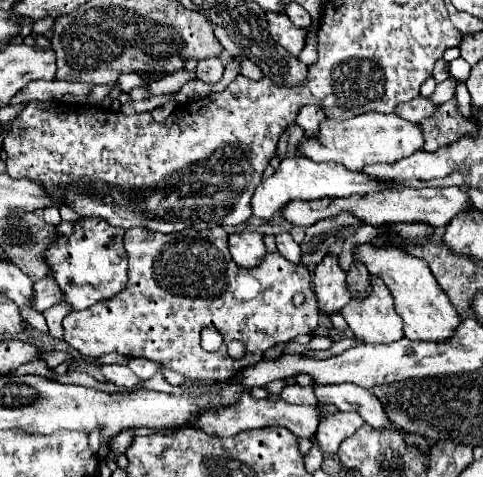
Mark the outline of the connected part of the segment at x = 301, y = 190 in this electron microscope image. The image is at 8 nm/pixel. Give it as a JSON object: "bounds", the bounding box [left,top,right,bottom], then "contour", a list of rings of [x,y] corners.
{"bounds":[252,156,396,220],"contour":[[[304,156],[286,158],[280,162],[280,168],[274,172],[272,178],[262,180],[258,192],[254,192],[252,212],[258,218],[270,220],[282,206],[290,200],[322,200],[322,198],[350,198],[354,194],[370,194],[370,192],[384,192],[388,188],[396,188],[392,180],[376,178],[364,172],[354,172],[344,168],[342,164],[334,162],[314,162]]]}

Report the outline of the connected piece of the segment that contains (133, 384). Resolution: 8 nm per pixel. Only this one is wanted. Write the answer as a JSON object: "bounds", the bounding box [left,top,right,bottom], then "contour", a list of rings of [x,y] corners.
{"bounds":[100,364,142,390],"contour":[[[110,364],[110,366],[102,366],[100,368],[102,376],[116,384],[116,386],[124,386],[128,390],[138,390],[142,388],[142,380],[128,368],[128,366],[120,366],[120,364]]]}

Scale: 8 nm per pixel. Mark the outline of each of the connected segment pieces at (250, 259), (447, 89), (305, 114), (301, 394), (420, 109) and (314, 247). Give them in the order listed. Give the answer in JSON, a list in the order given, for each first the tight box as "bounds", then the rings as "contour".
[{"bounds":[230,232,266,268],"contour":[[[232,232],[230,234],[232,260],[242,268],[256,268],[264,256],[266,246],[260,232]]]},{"bounds":[430,78,460,104],"contour":[[[450,78],[450,80],[442,82],[442,84],[438,84],[438,86],[436,86],[436,92],[434,92],[430,98],[432,98],[436,104],[444,104],[446,100],[452,100],[452,98],[454,98],[458,84],[460,84],[458,80]]]},{"bounds":[296,104,326,138],"contour":[[[310,104],[310,106],[304,106],[304,108],[300,110],[296,122],[298,122],[298,126],[304,130],[304,136],[314,138],[314,136],[318,136],[318,126],[320,126],[320,122],[322,122],[324,118],[326,118],[326,116],[324,116],[322,108]]]},{"bounds":[280,384,316,406],"contour":[[[288,384],[284,386],[284,390],[280,392],[282,400],[290,402],[290,404],[304,404],[304,406],[316,406],[316,394],[312,386],[300,386],[300,384]]]},{"bounds":[396,96,438,122],"contour":[[[418,96],[416,100],[410,100],[410,104],[402,104],[402,108],[398,108],[396,114],[402,116],[404,120],[410,120],[410,122],[422,122],[422,120],[430,118],[436,108],[438,106],[430,98]]]},{"bounds":[300,212,366,266],"contour":[[[340,212],[338,216],[326,218],[306,230],[304,240],[300,242],[302,248],[302,264],[304,266],[316,266],[328,252],[330,244],[336,240],[348,240],[354,236],[358,228],[362,228],[366,222],[356,218],[352,212]]]}]

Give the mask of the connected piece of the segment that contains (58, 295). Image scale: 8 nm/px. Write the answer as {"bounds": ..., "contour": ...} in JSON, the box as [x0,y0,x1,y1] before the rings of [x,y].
{"bounds":[34,276,64,312],"contour":[[[46,276],[38,282],[34,282],[34,304],[38,304],[38,312],[48,310],[54,304],[60,304],[64,300],[64,292],[60,290],[60,286],[52,280],[52,276]]]}

